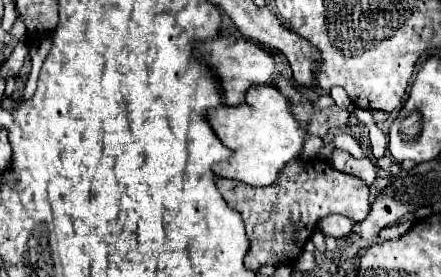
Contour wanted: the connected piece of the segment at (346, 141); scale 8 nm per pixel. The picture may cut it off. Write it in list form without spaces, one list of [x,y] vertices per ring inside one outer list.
[[[327,133],[325,137],[323,137],[323,141],[325,143],[333,143],[333,145],[337,145],[339,149],[345,149],[347,153],[351,153],[355,159],[357,157],[365,157],[363,155],[363,149],[359,147],[359,143],[351,137],[351,135],[347,135],[347,133]]]

